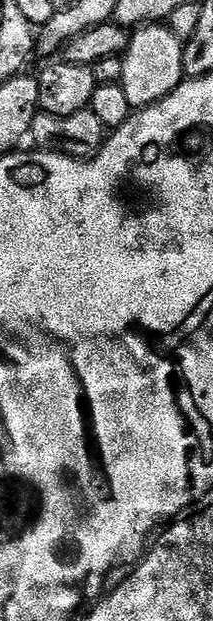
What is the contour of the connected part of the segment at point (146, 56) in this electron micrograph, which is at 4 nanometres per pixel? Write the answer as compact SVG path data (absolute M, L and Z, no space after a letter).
M166 23L145 24L131 32L131 41L123 53L122 85L129 97L132 109L147 108L159 100L164 100L185 79L183 70L184 41L173 34Z

